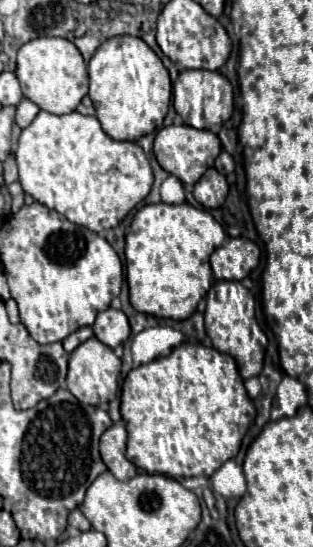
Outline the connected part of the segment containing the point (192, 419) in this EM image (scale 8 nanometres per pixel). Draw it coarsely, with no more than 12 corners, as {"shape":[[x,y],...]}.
{"shape":[[180,344],[122,384],[126,458],[210,476],[256,416],[232,356]]}

